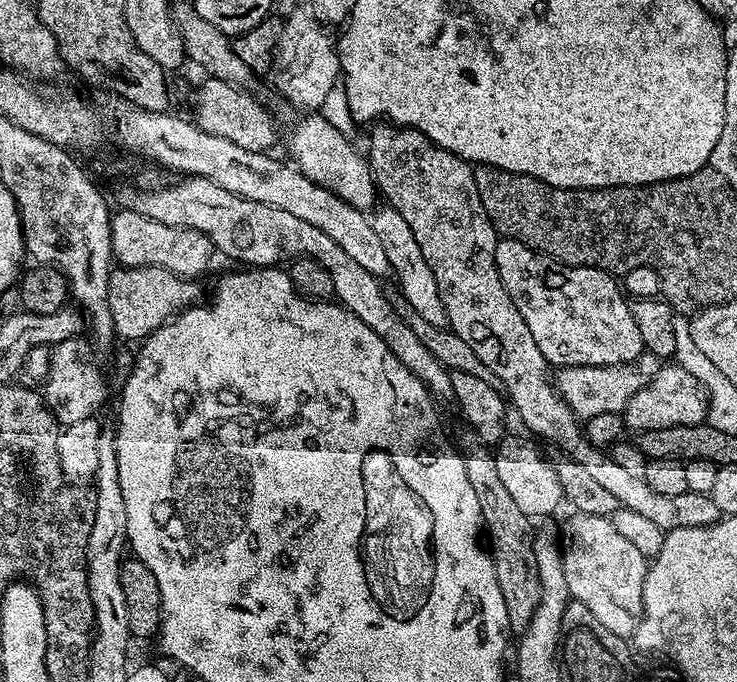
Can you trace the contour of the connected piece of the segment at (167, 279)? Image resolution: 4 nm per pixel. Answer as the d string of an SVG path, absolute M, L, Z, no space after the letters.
M156 264L141 268L113 267L108 273L108 309L112 330L124 340L143 341L154 330L168 323L173 316L201 303L200 288L195 279L174 274Z

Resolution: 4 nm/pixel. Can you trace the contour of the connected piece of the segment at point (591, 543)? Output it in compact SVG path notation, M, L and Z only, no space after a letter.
M576 512L572 514L572 517L569 518L568 521L564 524L564 536L562 532L562 538L568 542L564 541L561 556L563 558L563 577L566 579L566 586L573 601L578 600L585 608L583 608L587 615L590 615L597 620L601 621L603 625L605 625L608 631L612 632L612 634L622 638L623 640L629 639L633 637L636 633L636 625L639 623L641 617L644 612L644 588L645 588L645 580L648 577L648 570L650 567L650 562L648 557L631 542L631 540L624 537L624 535L619 534L614 526L614 522L611 518L607 516L595 516L594 514L582 514L581 512Z

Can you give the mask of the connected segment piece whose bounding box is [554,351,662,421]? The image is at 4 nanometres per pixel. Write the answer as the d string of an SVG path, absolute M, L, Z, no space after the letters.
M643 351L640 357L631 364L618 366L570 366L555 373L554 383L560 397L570 406L570 410L581 421L594 418L594 414L607 412L623 413L625 406L656 377L656 371L662 366L661 357Z

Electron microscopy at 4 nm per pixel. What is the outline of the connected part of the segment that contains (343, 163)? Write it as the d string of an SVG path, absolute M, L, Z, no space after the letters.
M320 114L305 116L308 117L292 132L291 159L295 167L305 172L315 184L321 184L341 196L350 206L361 210L371 209L377 203L375 200L378 200L378 189L367 159L361 153L359 156L352 149L351 142L330 121L323 120Z

